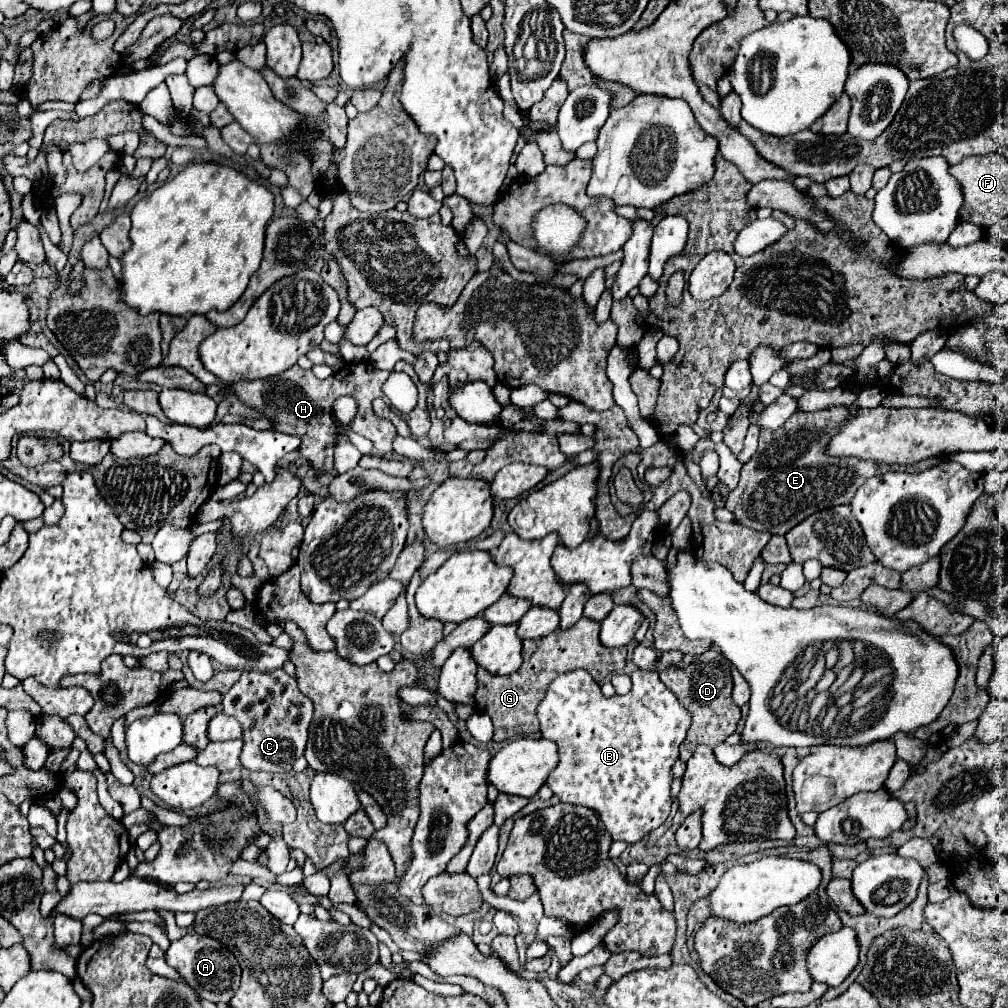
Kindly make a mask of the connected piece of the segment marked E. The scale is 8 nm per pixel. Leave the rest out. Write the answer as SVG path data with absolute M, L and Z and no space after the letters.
M829 406L819 412L795 412L785 426L781 426L777 432L761 432L759 436L759 448L757 452L745 462L741 468L741 480L735 492L731 492L725 500L725 508L735 514L737 522L753 528L753 530L765 530L771 534L787 534L793 526L797 526L801 520L811 516L813 512L837 506L837 504L849 504L855 490L869 478L887 472L887 464L879 464L873 460L859 460L859 458L837 458L827 454L827 444L831 436L837 434L837 428L853 416L857 416L859 410L853 406Z

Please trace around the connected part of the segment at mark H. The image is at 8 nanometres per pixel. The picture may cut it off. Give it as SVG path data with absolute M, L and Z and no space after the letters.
M353 362L345 364L341 370L337 370L327 380L317 380L311 370L301 370L299 366L289 368L281 376L269 378L269 380L243 380L241 384L233 384L235 394L249 406L263 412L263 416L269 416L269 420L277 420L279 432L301 436L301 448L299 454L305 456L313 468L323 468L325 472L333 470L333 450L335 450L335 432L339 436L340 431L335 428L335 422L331 418L331 406L339 396L351 394L359 402L359 414L344 429L369 438L375 448L381 452L393 452L392 442L395 436L395 428L391 422L381 420L373 412L373 400L383 398L381 386L389 378L387 370L377 370L369 362Z

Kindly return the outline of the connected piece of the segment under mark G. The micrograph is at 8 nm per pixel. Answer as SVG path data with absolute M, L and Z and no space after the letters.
M581 618L575 626L571 626L565 632L553 632L539 640L525 640L523 642L523 666L519 672L509 676L491 676L485 672L485 668L477 670L477 694L475 694L475 706L479 712L489 714L495 726L493 742L505 742L517 736L525 736L539 730L535 708L541 702L541 696L545 696L545 688L563 672L571 672L577 668L585 668L593 674L597 682L603 682L603 678L619 672L625 668L627 650L625 648L605 648L599 644L599 622Z

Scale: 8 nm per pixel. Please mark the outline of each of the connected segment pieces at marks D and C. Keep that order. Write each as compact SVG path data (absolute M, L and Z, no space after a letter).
M711 648L707 654L695 656L695 660L687 666L669 668L659 674L661 682L675 692L681 706L685 706L693 716L693 726L687 732L685 742L681 744L681 760L687 762L697 746L705 744L709 748L715 748L717 744L725 742L727 736L731 736L737 728L737 722L741 720L741 708L731 700L731 662L723 656L723 652Z
M281 668L273 672L243 670L239 682L223 696L221 708L225 714L235 716L243 730L241 766L247 770L265 772L289 772L293 768L291 758L303 756L307 744L307 728L313 716L311 700L299 692L295 678L287 676Z

